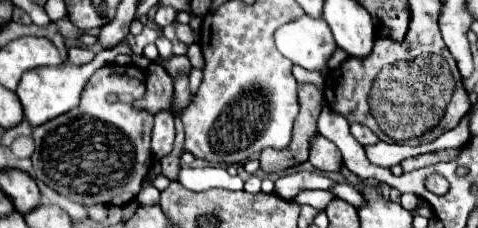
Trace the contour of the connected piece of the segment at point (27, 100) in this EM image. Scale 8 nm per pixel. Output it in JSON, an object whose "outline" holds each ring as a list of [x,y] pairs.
{"outline":[[[123,41],[111,49],[106,49],[98,53],[94,60],[90,64],[86,64],[81,67],[70,66],[70,64],[64,64],[60,68],[36,68],[36,70],[30,70],[22,76],[18,88],[16,88],[16,94],[24,106],[24,116],[26,120],[32,124],[32,126],[40,126],[60,114],[66,114],[70,112],[72,108],[76,108],[80,104],[80,96],[82,96],[82,90],[86,86],[86,82],[90,76],[106,64],[115,62],[115,58],[118,54],[127,54],[132,56],[133,52],[127,42]]]}

